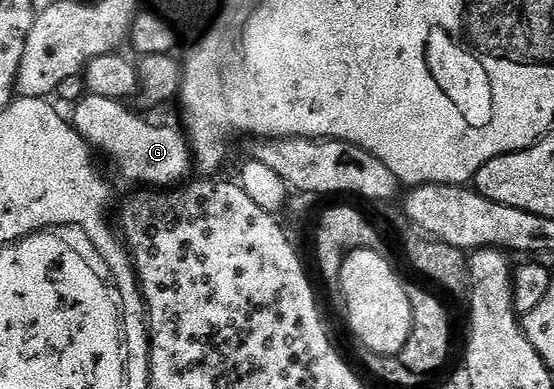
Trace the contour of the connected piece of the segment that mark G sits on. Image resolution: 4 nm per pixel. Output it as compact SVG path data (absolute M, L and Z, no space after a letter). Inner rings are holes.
M86 94L72 111L74 129L87 140L94 152L101 154L102 151L117 166L123 178L137 183L133 185L169 189L190 178L189 170L195 167L195 156L188 138L180 130L177 132L173 127L152 127L143 116L136 115L129 105L111 97Z

